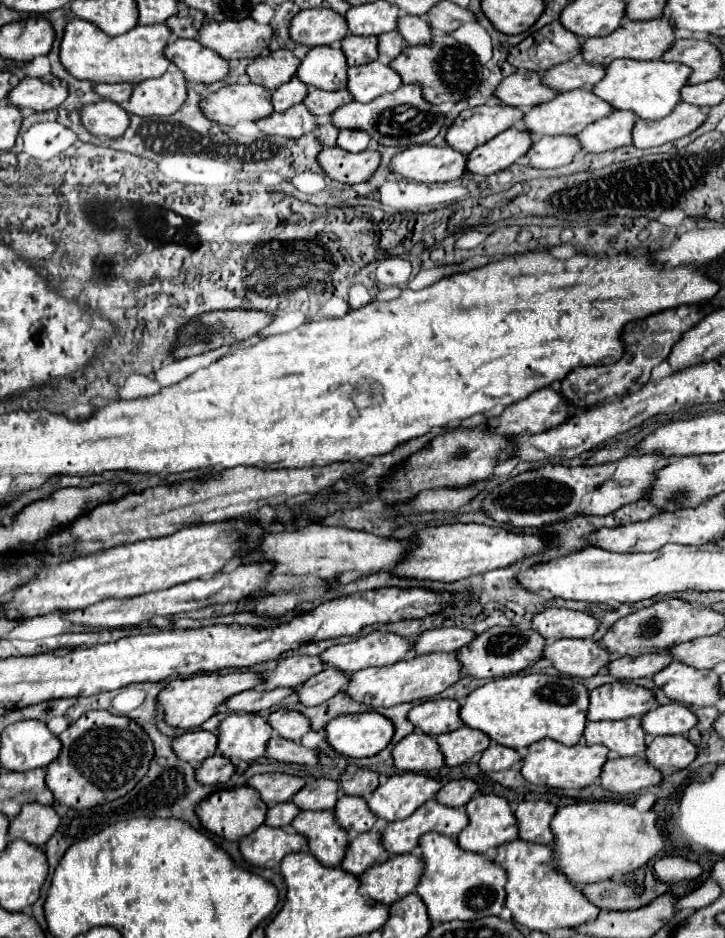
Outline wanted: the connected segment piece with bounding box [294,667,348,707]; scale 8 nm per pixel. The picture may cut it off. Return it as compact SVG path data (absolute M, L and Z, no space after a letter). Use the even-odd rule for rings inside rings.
M326 667L318 675L306 679L306 683L298 685L294 691L300 697L302 705L306 705L306 707L320 705L320 703L332 699L340 691L340 687L344 687L346 677L348 675L340 675L340 671L332 671L330 667Z

